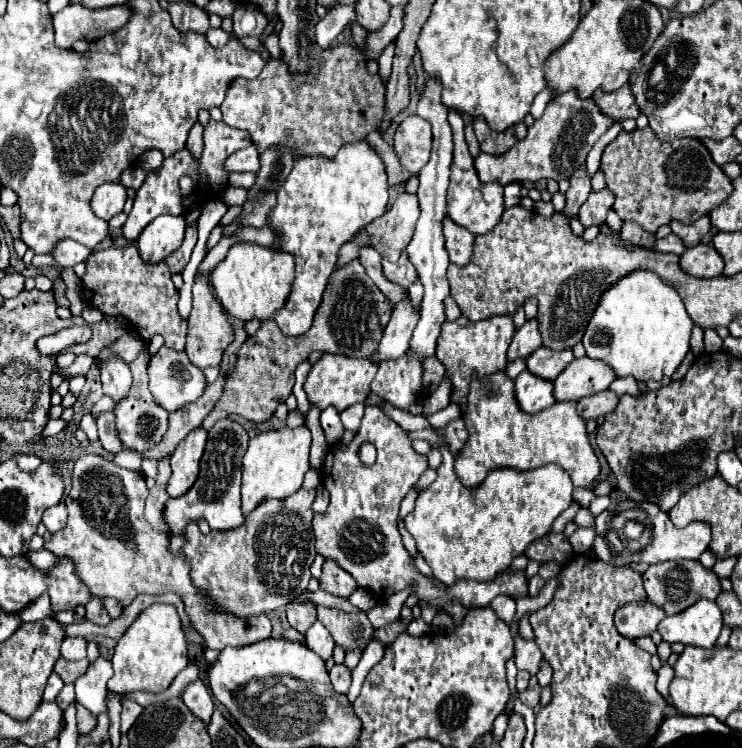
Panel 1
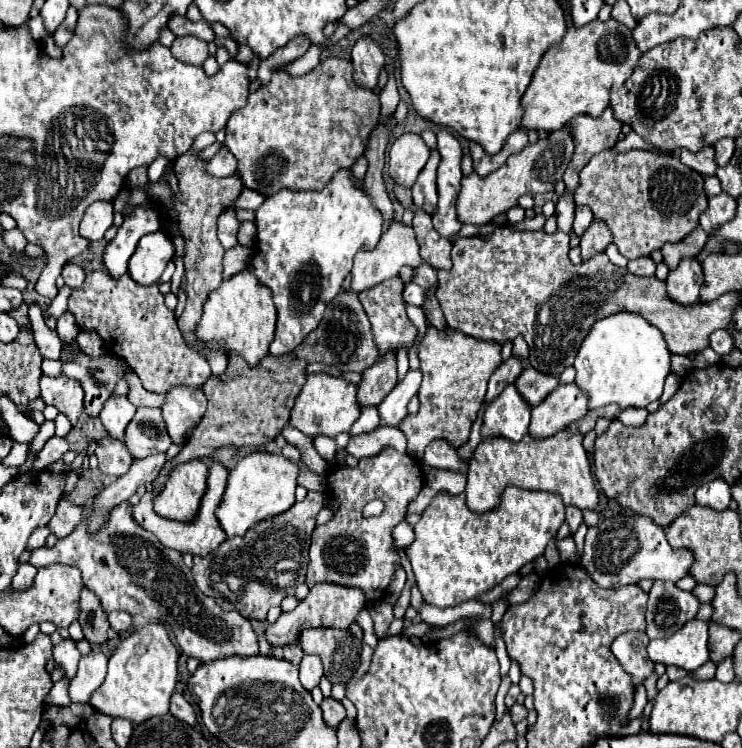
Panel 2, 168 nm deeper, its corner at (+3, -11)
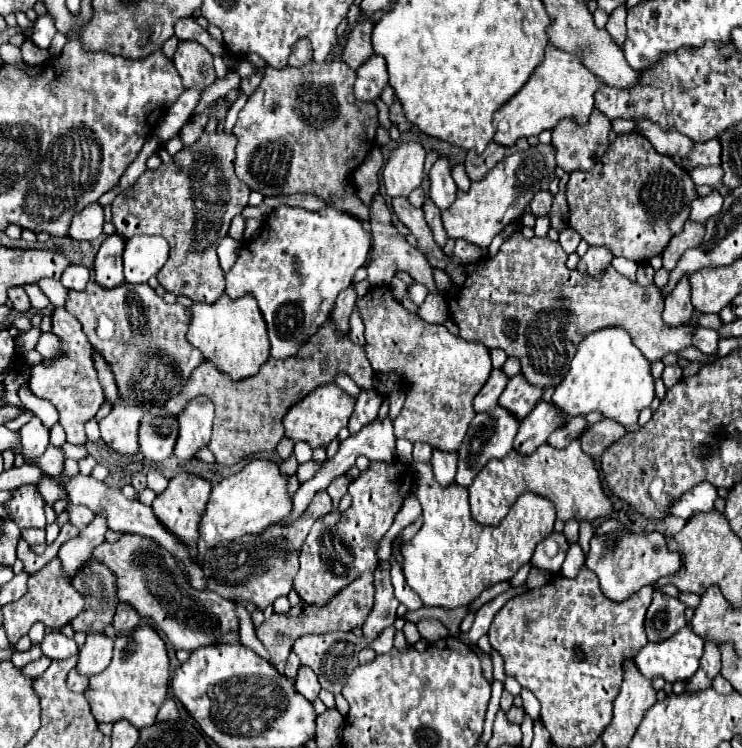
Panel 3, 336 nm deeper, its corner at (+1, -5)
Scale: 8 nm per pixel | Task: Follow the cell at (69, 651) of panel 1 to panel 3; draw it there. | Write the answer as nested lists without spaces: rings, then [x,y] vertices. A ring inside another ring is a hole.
[[[49,631],[41,643],[43,655],[51,659],[67,659],[77,655],[77,643],[71,637],[65,637],[61,631]]]

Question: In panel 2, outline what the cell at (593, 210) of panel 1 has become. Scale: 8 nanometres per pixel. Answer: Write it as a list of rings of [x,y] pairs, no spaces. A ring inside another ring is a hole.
[[[593,221],[591,227],[581,237],[581,261],[589,259],[597,253],[603,253],[613,243],[613,235],[609,233],[607,225],[601,221]]]

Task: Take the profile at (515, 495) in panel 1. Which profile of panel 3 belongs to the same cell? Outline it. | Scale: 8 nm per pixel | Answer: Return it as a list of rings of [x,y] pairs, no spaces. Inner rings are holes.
[[[415,463],[415,497],[419,499],[423,507],[423,525],[417,531],[417,535],[403,545],[403,573],[407,579],[407,585],[423,599],[425,605],[429,607],[447,607],[455,609],[461,605],[471,603],[477,599],[487,587],[501,583],[505,579],[511,579],[521,565],[525,565],[537,547],[547,535],[553,533],[553,523],[555,523],[555,505],[539,497],[535,493],[523,493],[517,497],[513,507],[509,509],[507,517],[499,525],[479,525],[469,511],[469,499],[467,499],[467,489],[461,485],[449,485],[441,487],[431,471],[429,463]]]

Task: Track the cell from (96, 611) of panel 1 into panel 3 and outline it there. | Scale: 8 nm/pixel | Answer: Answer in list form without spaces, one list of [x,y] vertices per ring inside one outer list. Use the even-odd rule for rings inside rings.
[[[91,565],[73,577],[73,585],[85,597],[85,609],[71,621],[73,629],[103,633],[111,625],[117,605],[113,573],[105,565]]]

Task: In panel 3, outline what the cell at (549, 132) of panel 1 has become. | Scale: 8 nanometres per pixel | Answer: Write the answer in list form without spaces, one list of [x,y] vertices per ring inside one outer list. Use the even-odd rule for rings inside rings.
[[[535,145],[527,151],[513,153],[507,157],[507,161],[495,165],[483,179],[473,181],[469,191],[459,191],[455,203],[441,213],[443,227],[449,237],[453,239],[465,239],[469,243],[487,247],[491,239],[501,233],[513,219],[517,219],[527,203],[533,199],[533,195],[541,189],[545,189],[555,179],[555,161],[557,149],[553,145]]]

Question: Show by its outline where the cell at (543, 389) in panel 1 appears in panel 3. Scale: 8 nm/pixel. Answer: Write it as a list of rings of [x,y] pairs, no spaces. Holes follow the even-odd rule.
[[[497,405],[491,411],[477,413],[475,421],[471,421],[471,429],[467,431],[467,437],[463,439],[463,445],[459,449],[459,469],[457,469],[455,483],[463,485],[463,487],[469,487],[473,477],[481,471],[481,467],[487,465],[489,459],[505,457],[513,449],[517,429],[519,429],[519,419],[501,405]]]

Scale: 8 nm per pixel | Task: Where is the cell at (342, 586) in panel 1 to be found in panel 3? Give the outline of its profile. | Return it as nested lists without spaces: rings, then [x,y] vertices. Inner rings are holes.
[[[363,573],[363,577],[355,579],[347,589],[341,589],[327,605],[311,605],[301,601],[291,607],[289,613],[273,613],[271,619],[265,619],[263,625],[255,631],[259,641],[271,655],[271,663],[279,665],[291,653],[295,639],[309,633],[329,633],[329,631],[351,631],[353,627],[361,627],[373,607],[373,573]]]

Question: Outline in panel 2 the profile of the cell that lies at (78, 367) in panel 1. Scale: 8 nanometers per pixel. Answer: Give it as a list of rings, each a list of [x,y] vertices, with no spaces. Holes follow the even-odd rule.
[[[41,375],[39,387],[41,387],[39,397],[45,401],[45,405],[55,405],[59,409],[59,413],[67,415],[67,419],[71,421],[71,427],[75,427],[77,419],[83,411],[81,383],[77,379],[65,377],[65,375],[59,375],[59,377]]]

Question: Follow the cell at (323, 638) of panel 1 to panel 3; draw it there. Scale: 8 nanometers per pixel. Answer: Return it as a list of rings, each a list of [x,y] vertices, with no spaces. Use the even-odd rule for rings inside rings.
[[[299,667],[299,673],[295,677],[295,689],[299,689],[299,693],[303,693],[303,697],[307,697],[309,701],[315,701],[319,695],[319,679],[315,675],[315,671],[311,671],[309,667]]]

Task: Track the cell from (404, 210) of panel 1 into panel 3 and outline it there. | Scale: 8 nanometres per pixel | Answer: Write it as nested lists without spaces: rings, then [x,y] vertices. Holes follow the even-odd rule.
[[[349,285],[343,293],[339,293],[335,307],[331,311],[331,317],[335,319],[335,325],[339,331],[347,331],[349,329],[349,317],[355,309],[355,301],[357,301],[357,291],[353,285]]]

